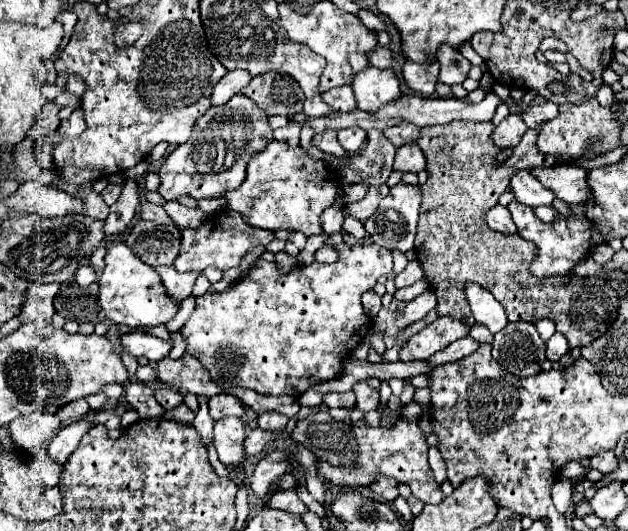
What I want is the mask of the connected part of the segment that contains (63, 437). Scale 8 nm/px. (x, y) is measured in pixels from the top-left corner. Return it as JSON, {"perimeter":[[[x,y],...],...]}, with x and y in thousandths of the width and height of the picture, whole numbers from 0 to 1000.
{"perimeter":[[[127,789],[121,797],[111,797],[105,804],[99,804],[89,823],[80,831],[76,838],[76,857],[92,868],[96,876],[105,872],[105,864],[121,849],[127,827],[150,804],[156,800],[153,793],[143,793],[143,789]]]}

